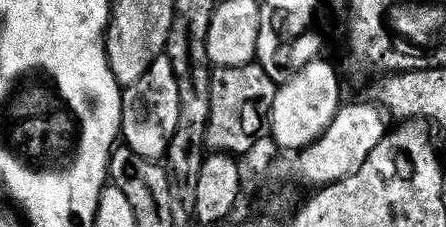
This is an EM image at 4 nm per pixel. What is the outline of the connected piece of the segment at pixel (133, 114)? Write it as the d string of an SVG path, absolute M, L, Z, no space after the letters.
M165 56L153 60L137 81L122 87L122 92L119 121L122 141L141 156L162 159L178 120L177 76L173 76L173 64Z

